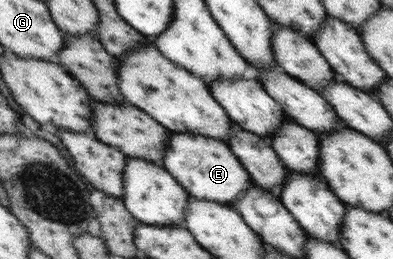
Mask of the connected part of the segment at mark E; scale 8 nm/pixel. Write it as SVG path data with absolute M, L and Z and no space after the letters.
M169 131L164 150L163 167L178 181L189 197L230 205L240 195L244 197L253 184L248 170L240 163L228 143L195 133Z

